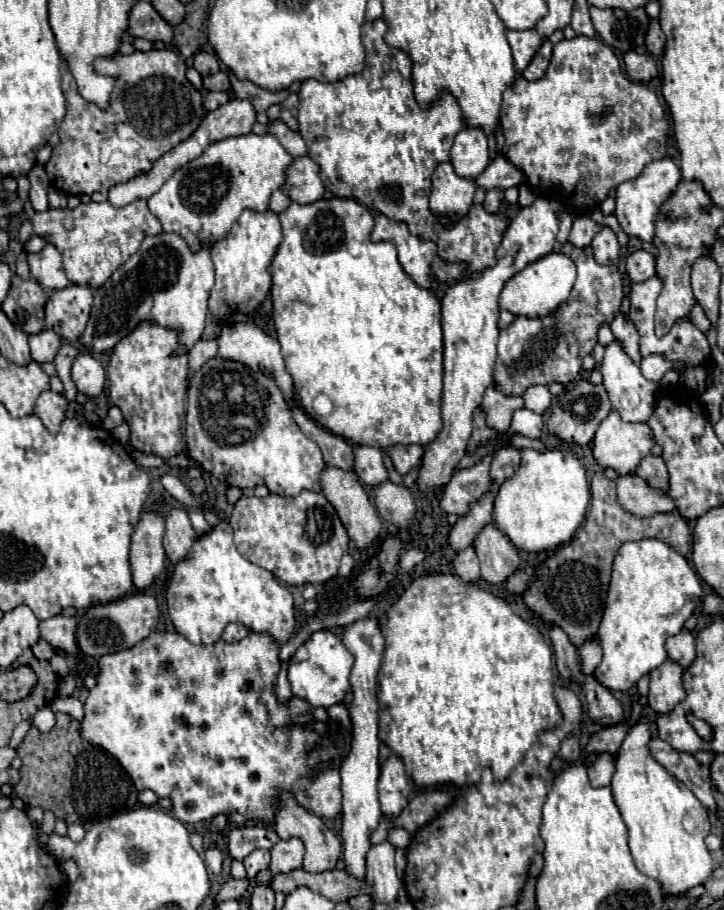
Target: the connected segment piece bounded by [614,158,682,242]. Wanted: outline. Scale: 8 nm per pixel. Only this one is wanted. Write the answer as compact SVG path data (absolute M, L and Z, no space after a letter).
M660 158L650 162L644 172L630 180L630 182L622 182L622 186L616 188L616 218L620 228L634 238L640 238L642 242L652 242L654 238L654 220L662 208L662 204L672 196L672 192L676 190L678 182L680 182L680 168L670 160L670 158Z

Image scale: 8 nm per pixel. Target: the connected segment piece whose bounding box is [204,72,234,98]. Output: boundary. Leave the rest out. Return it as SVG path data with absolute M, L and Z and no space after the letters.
M218 72L218 74L210 76L210 78L204 78L204 86L206 86L206 90L224 90L234 98L232 84L230 84L230 78L228 78L226 72Z

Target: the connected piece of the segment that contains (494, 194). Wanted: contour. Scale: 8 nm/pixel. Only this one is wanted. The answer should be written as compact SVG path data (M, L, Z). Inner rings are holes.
M488 190L486 200L484 200L484 208L494 214L494 212L498 212L500 204L502 204L502 190Z

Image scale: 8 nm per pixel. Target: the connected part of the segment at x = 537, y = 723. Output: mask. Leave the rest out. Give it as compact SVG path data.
M432 574L424 578L416 578L410 588L400 596L400 600L388 610L388 622L384 624L386 634L386 650L382 656L382 666L378 672L378 738L404 762L406 776L414 780L418 786L472 786L480 782L482 770L490 768L494 780L504 782L516 764L524 758L524 754L538 740L540 732L554 728L562 722L562 712L554 700L553 652L544 642L542 634L522 618L518 618L510 604L498 596L492 596L478 588L476 584L466 584L454 574Z

